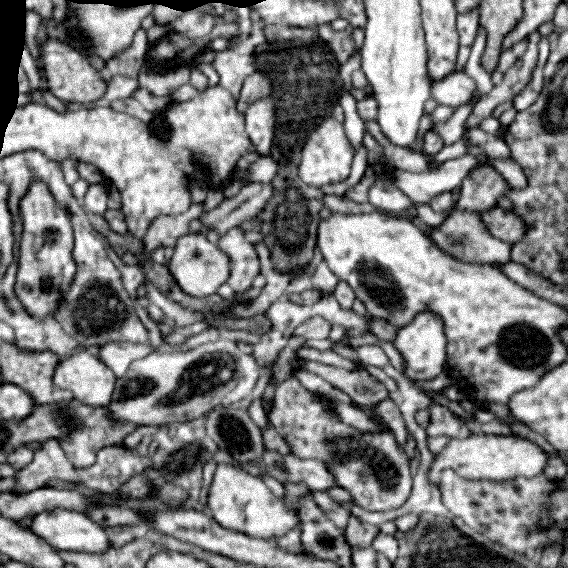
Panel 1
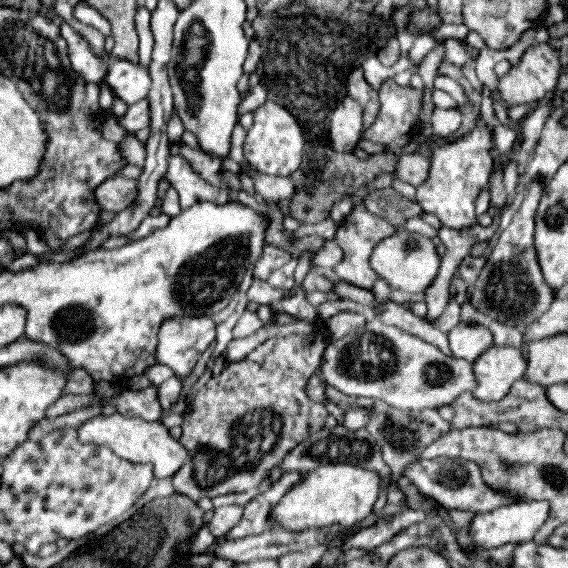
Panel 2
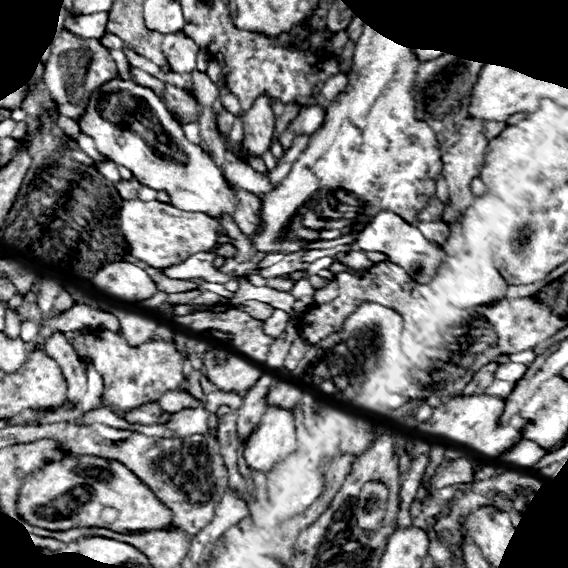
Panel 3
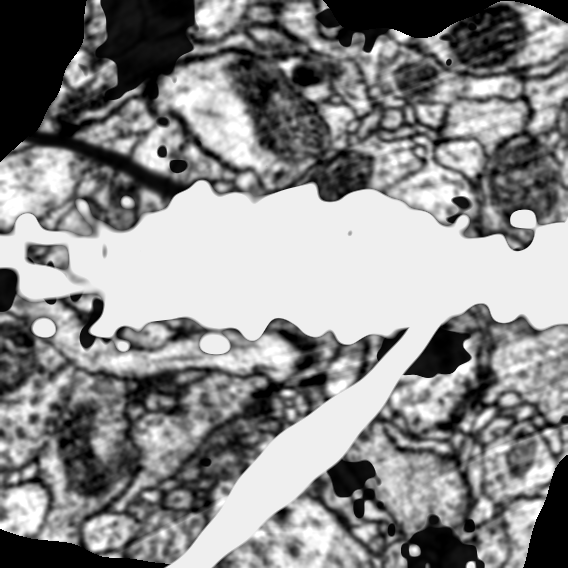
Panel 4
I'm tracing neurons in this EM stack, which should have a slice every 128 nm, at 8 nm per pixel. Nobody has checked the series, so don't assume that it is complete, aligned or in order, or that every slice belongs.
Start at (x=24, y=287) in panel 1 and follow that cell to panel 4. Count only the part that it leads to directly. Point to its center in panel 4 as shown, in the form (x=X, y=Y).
(x=482, y=34)

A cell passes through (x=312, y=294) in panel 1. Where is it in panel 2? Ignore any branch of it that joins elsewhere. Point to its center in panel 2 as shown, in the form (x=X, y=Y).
(x=314, y=282)

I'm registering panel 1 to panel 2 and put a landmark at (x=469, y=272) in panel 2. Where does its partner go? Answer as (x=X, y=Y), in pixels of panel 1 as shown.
(x=132, y=285)

